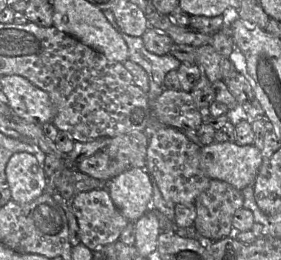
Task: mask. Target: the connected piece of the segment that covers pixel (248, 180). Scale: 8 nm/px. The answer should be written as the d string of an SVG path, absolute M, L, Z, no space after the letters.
M236 142L213 143L204 146L201 153L209 178L224 181L239 190L253 185L263 162L255 145L238 145Z

